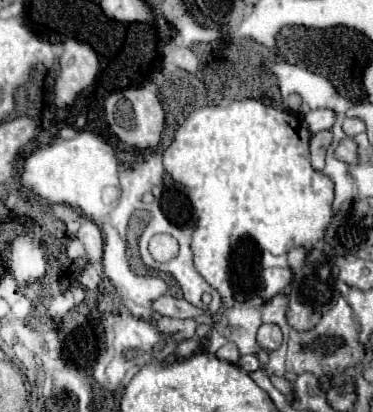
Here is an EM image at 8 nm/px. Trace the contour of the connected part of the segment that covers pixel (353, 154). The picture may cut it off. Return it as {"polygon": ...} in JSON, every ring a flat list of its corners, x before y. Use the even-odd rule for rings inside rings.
{"polygon":[[345,137,341,145,335,149,335,157,349,165,357,165,357,143,351,137]]}

